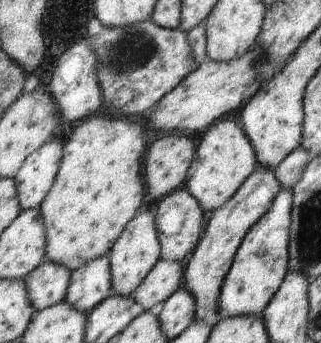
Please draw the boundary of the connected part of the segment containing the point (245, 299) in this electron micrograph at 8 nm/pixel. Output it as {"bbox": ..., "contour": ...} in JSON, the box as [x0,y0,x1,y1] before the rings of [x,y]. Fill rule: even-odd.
{"bbox":[218,188,292,318],"contour":[[[283,188],[275,196],[269,211],[249,228],[221,286],[218,299],[218,312],[221,317],[257,316],[261,318],[265,306],[277,293],[288,272],[288,235],[292,203],[292,189]]]}

